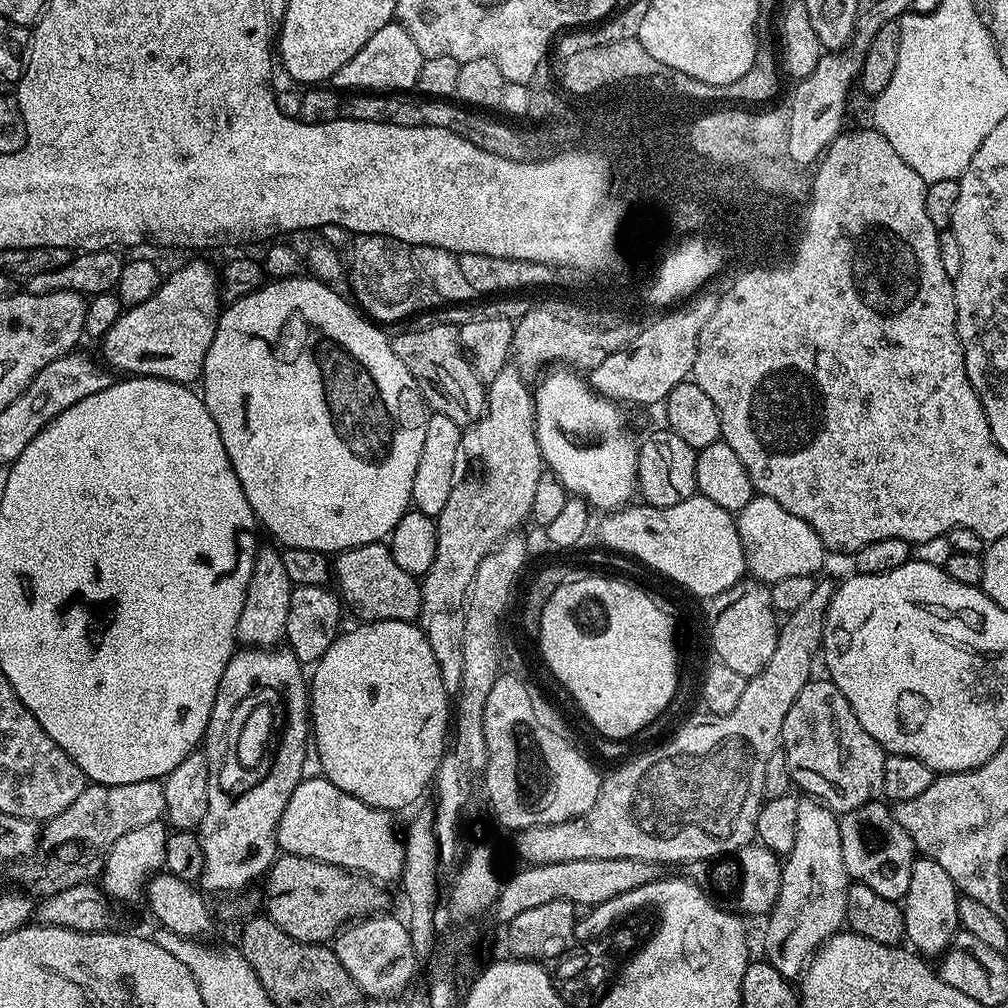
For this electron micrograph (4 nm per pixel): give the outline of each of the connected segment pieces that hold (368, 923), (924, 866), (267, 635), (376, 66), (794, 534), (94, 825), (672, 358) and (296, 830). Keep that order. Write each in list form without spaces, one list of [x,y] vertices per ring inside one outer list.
[[[373,914],[345,924],[334,940],[336,957],[368,998],[398,995],[415,978],[418,967],[407,923],[401,917],[384,915],[388,914]]]
[[[918,858],[912,864],[910,870],[910,886],[905,894],[902,907],[904,909],[904,935],[907,943],[919,955],[925,958],[939,957],[948,951],[952,944],[952,939],[960,928],[958,918],[958,902],[961,893],[958,891],[956,883],[938,866],[938,862]]]
[[[261,547],[257,551],[252,563],[250,582],[246,586],[246,598],[242,602],[242,614],[238,618],[236,638],[241,645],[250,649],[268,650],[284,640],[286,614],[290,610],[290,594],[294,585],[288,573],[287,559],[282,555],[281,549],[276,548]]]
[[[393,22],[382,26],[382,30],[378,30],[378,34],[374,34],[374,38],[370,38],[370,42],[366,42],[366,46],[362,46],[362,50],[358,50],[346,66],[342,66],[342,70],[333,74],[330,84],[336,90],[352,88],[348,90],[367,90],[372,94],[392,94],[400,90],[396,88],[412,90],[418,82],[418,73],[422,71],[425,59],[422,50],[418,50],[418,42],[406,34],[401,24]]]
[[[759,494],[753,495],[752,500],[746,502],[746,506],[740,509],[735,521],[740,541],[744,547],[747,571],[755,579],[769,586],[778,583],[782,578],[792,578],[794,574],[816,576],[819,568],[824,564],[826,549],[822,538],[818,538],[816,531],[806,522],[802,522],[802,518],[798,518],[798,514],[790,514],[790,510],[786,510],[786,506],[778,506],[778,502],[774,502],[774,498],[766,498]]]
[[[160,780],[126,782],[122,786],[89,783],[62,814],[43,825],[42,844],[49,852],[44,856],[44,865],[36,872],[37,890],[40,894],[51,894],[95,881],[104,871],[104,859],[114,842],[122,834],[146,826],[146,822],[161,819],[165,806],[166,794]]]
[[[705,294],[697,295],[695,298],[689,299],[687,302],[681,303],[679,307],[675,310],[669,311],[667,314],[669,316],[664,316],[661,320],[656,320],[653,324],[648,324],[645,328],[641,327],[632,341],[624,348],[620,348],[614,354],[610,354],[605,358],[603,362],[598,365],[595,365],[591,369],[592,376],[590,375],[590,383],[593,388],[602,396],[608,397],[609,400],[614,400],[617,402],[625,402],[624,400],[629,400],[632,404],[656,404],[659,405],[661,402],[667,400],[670,390],[674,390],[674,386],[678,386],[682,381],[689,379],[692,375],[692,367],[694,366],[694,358],[696,357],[696,343],[698,338],[702,334],[702,326],[706,326],[706,322],[710,320],[710,314],[714,314],[716,309],[717,297],[713,296],[704,296]]]
[[[323,775],[301,780],[282,812],[276,842],[281,853],[347,868],[376,882],[399,881],[403,874],[404,841],[396,833],[393,813],[375,808],[338,790]]]

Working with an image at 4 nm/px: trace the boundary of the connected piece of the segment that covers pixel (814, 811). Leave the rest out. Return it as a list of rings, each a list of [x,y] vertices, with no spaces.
[[[798,799],[798,831],[794,834],[794,850],[783,857],[778,877],[780,889],[777,892],[775,889],[774,903],[767,913],[768,925],[764,928],[763,955],[768,964],[778,970],[778,974],[799,977],[808,967],[812,955],[835,932],[845,927],[849,883],[846,862],[842,862],[842,834],[837,813],[831,812],[819,799]]]

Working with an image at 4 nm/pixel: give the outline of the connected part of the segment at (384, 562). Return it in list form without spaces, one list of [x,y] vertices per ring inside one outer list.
[[[387,543],[363,544],[357,548],[335,553],[334,588],[342,601],[343,607],[347,611],[349,608],[357,616],[355,618],[357,621],[410,620],[416,622],[420,619],[420,611],[422,610],[420,580],[415,576],[406,574],[406,570],[402,570],[402,566],[398,566],[398,562],[394,562],[394,554]]]

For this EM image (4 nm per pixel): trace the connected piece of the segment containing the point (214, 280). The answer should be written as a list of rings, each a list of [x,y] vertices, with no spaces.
[[[192,260],[161,279],[157,292],[140,305],[125,307],[120,313],[118,322],[110,326],[110,330],[102,338],[104,344],[100,352],[104,355],[103,363],[109,369],[120,374],[134,376],[157,376],[175,384],[195,385],[203,377],[206,350],[210,350],[210,342],[214,342],[214,330],[220,321],[222,301],[220,298],[220,282],[217,269],[211,268],[204,260]]]

